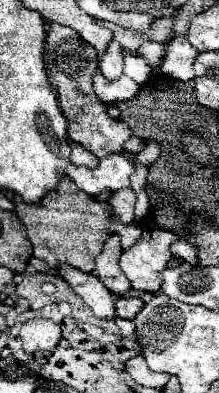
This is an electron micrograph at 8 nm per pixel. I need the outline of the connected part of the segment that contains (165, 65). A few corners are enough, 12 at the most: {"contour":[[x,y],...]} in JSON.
{"contour":[[187,36],[165,44],[159,70],[175,80],[193,78],[197,50]]}

